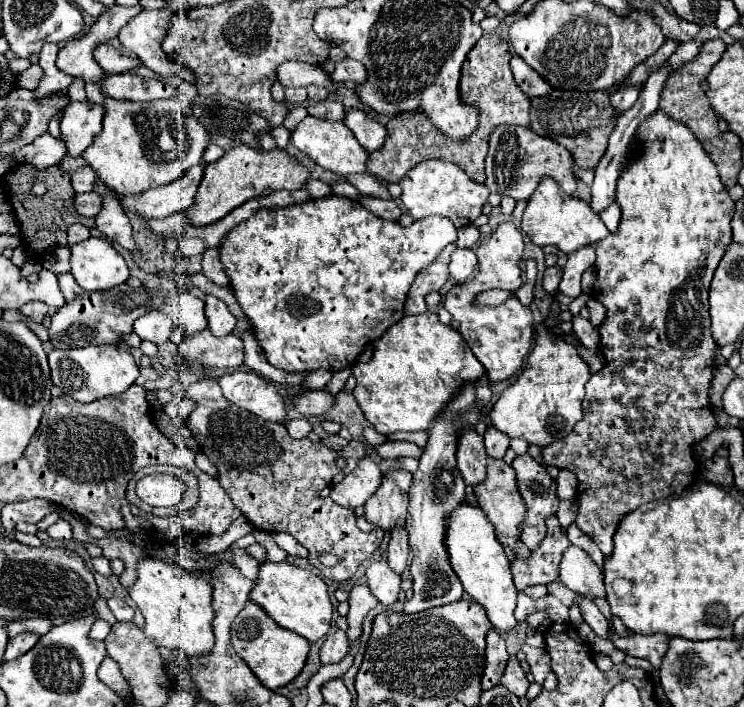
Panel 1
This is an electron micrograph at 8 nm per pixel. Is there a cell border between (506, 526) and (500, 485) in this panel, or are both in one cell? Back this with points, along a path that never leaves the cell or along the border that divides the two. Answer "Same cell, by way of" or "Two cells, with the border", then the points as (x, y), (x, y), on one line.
Same cell, by way of (506, 503)

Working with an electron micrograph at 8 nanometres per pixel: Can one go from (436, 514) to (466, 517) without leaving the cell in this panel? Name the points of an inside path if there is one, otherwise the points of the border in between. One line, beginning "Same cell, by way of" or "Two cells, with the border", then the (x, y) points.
Two cells, with the border (455, 571), (450, 561), (450, 551), (447, 550), (446, 545), (448, 519), (453, 515), (453, 512), (458, 511), (463, 502), (466, 502)

